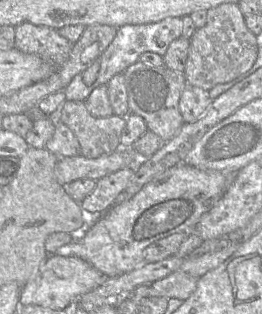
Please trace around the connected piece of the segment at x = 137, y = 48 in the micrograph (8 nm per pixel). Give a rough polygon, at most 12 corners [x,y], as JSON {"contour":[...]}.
{"contour":[[182,18],[123,25],[100,55],[93,89],[144,52],[164,56],[182,36]]}

